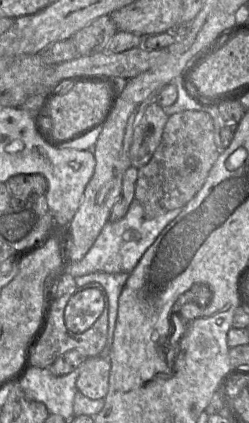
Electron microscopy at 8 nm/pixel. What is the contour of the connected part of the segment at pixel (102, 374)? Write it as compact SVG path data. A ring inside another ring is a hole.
M107 356L88 357L76 381L78 391L93 400L104 399L109 390L110 370Z

